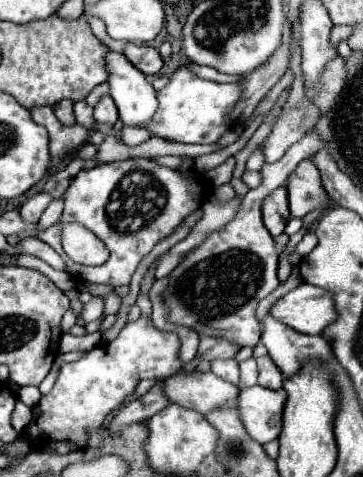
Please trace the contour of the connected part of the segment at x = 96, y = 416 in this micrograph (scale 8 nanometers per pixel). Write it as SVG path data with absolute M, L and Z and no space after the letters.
M141 315L137 321L129 321L129 323L121 329L121 333L117 335L115 341L105 343L105 345L97 345L95 349L87 351L87 355L81 357L79 361L75 361L75 363L65 363L65 365L61 367L61 373L59 373L59 377L57 377L57 381L55 381L51 393L45 395L45 397L41 397L41 401L33 407L33 421L31 421L31 425L27 427L27 431L29 431L31 439L35 441L35 445L37 445L39 449L51 449L51 451L55 451L55 453L71 453L71 451L75 451L75 449L83 449L83 445L85 445L85 433L83 433L83 429L97 429L97 427L101 427L101 423L103 423L103 419L107 417L107 413L109 413L111 409L119 407L119 405L125 401L125 397L135 391L135 387L137 387L137 383L139 383L141 379L157 379L159 375L161 375L161 377L169 377L171 373L177 373L181 367L183 367L183 361L179 359L179 337L177 337L175 333L159 331L157 327L153 327L153 323L151 323L151 319L149 319L147 315Z

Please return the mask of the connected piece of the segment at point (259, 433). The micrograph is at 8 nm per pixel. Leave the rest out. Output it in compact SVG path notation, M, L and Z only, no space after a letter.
M261 385L247 387L237 395L241 421L251 439L257 443L275 441L281 433L281 415L287 393L283 389L263 389Z

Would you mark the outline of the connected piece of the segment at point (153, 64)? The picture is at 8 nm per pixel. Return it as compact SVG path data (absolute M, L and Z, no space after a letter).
M127 43L125 49L123 49L123 53L145 75L157 75L161 71L161 67L163 67L161 55L157 53L157 49L149 47L149 45L133 45L133 43Z

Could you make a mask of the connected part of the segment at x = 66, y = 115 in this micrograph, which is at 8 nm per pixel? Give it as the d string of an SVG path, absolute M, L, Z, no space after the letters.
M61 101L61 103L57 103L55 107L55 115L57 115L57 119L59 121L63 121L63 125L73 125L75 123L75 115L73 115L73 103L71 101Z

